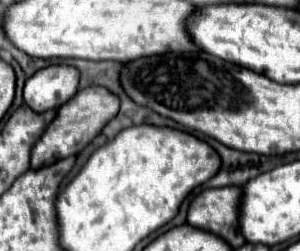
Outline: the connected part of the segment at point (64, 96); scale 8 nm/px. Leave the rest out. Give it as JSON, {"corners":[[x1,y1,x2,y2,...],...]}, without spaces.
{"corners":[[53,64,27,78,23,88,25,104,35,112,59,108,69,102,79,86,79,70,67,64]]}

